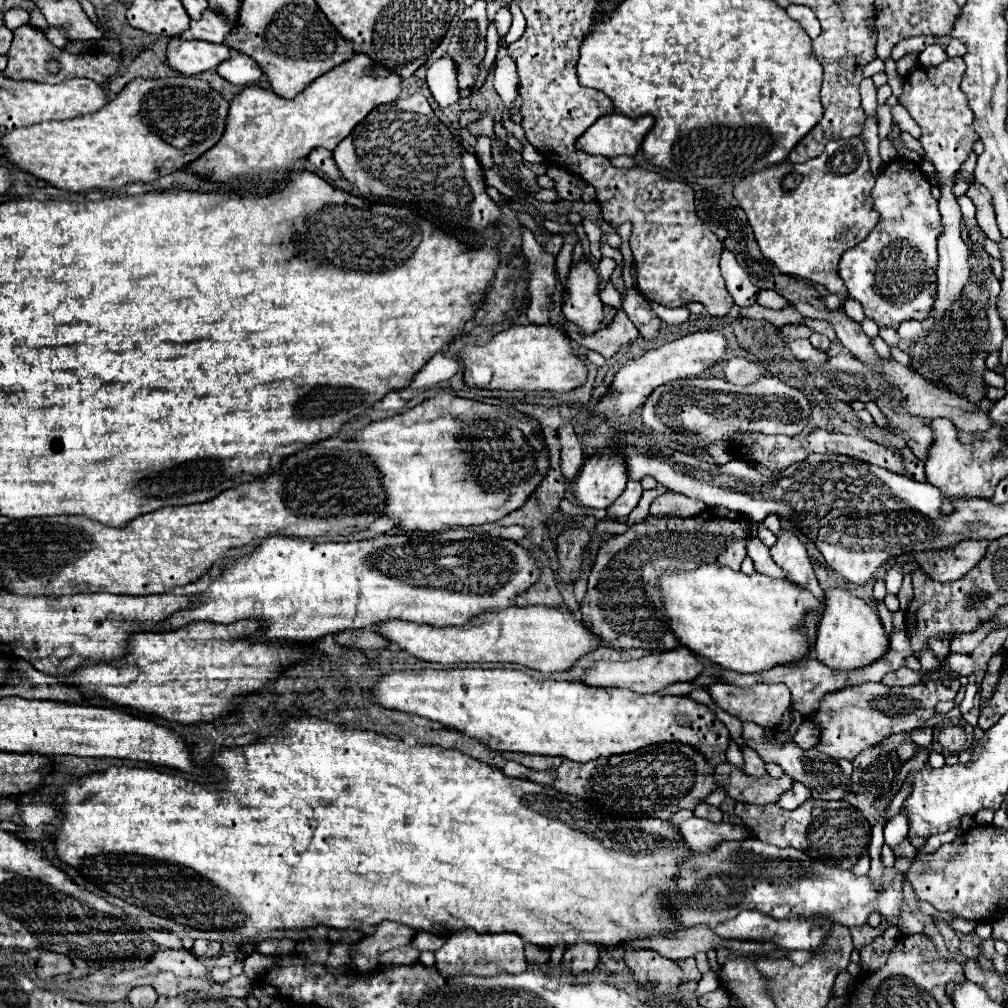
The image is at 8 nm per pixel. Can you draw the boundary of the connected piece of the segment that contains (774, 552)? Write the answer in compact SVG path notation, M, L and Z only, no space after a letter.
M781 528L777 542L769 548L769 552L775 564L787 572L787 580L811 590L819 600L823 600L823 590L819 588L819 582L815 578L805 544L791 530Z

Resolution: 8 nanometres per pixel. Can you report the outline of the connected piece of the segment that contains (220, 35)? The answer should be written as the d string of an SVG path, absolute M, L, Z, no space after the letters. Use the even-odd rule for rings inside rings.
M207 10L205 16L201 20L193 20L189 30L185 30L181 36L185 40L205 40L205 42L213 42L213 44L221 44L225 42L225 36L229 34L231 24L217 12Z

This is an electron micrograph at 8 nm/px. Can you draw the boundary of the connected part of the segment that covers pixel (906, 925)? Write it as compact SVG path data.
M906 902L902 905L902 917L900 921L900 929L909 933L921 933L924 929L924 924L921 923L912 913Z

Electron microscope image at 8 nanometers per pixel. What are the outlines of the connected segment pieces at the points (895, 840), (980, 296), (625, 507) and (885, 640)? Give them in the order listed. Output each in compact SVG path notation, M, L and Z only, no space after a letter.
M901 810L895 818L891 818L885 824L885 842L895 850L899 842L907 838L907 832L909 832L909 824L905 822L905 812Z
M969 278L965 288L961 290L961 296L955 300L953 308L945 312L939 322L933 322L925 334L925 338L919 338L911 342L909 356L911 356L911 370L923 376L927 382L949 388L949 392L967 398L969 402L981 402L987 398L987 382L983 380L983 372L987 370L985 360L989 352L985 352L985 336L989 330L987 324L987 302L989 292L987 288L975 286Z
M629 480L625 492L609 506L609 512L613 514L613 520L619 516L629 516L629 512L637 506L639 498L641 498L641 484L637 480Z
M831 588L825 594L825 612L817 626L815 656L833 670L857 670L881 660L889 650L889 634L885 632L877 612L861 598L841 588Z

